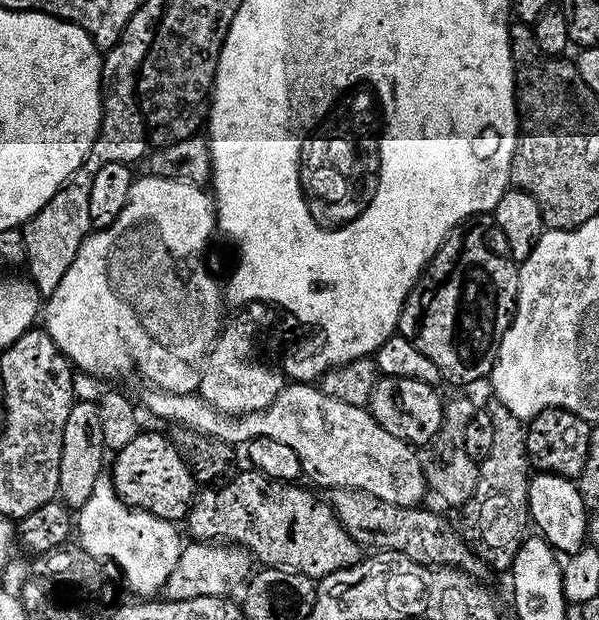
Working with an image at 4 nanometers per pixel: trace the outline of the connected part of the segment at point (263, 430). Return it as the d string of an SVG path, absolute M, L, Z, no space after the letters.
M291 382L277 394L277 398L264 412L244 412L227 415L209 406L197 394L182 396L166 392L154 386L144 387L143 404L159 420L168 420L168 425L181 428L192 428L201 434L209 434L213 438L221 438L226 444L246 446L253 438L274 438L289 446L301 458L303 476L311 479L312 485L320 484L324 490L332 488L356 488L365 490L385 502L393 502L397 506L414 508L424 503L423 495L428 495L427 480L423 477L423 467L419 461L419 452L401 438L393 438L385 426L381 426L371 416L366 407L349 406L349 402L341 402L337 398L329 398L311 382Z

